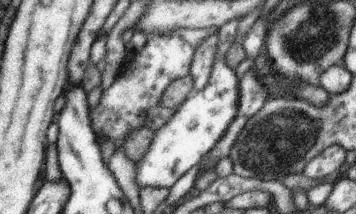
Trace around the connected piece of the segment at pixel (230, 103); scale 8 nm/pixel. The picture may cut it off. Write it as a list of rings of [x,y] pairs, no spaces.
[[[233,19],[219,28],[217,31],[217,52],[208,83],[202,90],[190,94],[178,110],[175,110],[171,119],[163,127],[155,131],[156,134],[152,138],[148,152],[142,156],[142,160],[134,162],[136,164],[136,184],[140,187],[140,195],[144,189],[148,188],[165,187],[170,189],[188,170],[197,164],[201,164],[202,160],[212,152],[216,144],[220,142],[222,136],[228,132],[228,128],[231,127],[232,122],[234,122],[240,104],[238,103],[238,78],[236,78],[234,70],[228,68],[226,56],[228,50],[235,44],[241,19]]]

